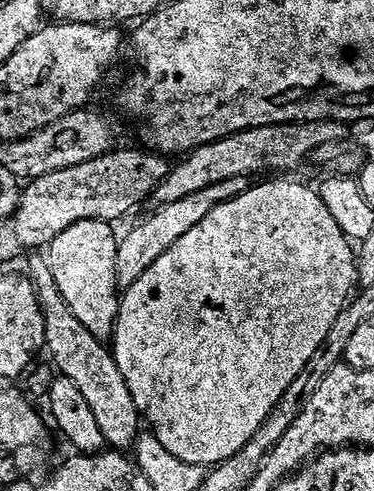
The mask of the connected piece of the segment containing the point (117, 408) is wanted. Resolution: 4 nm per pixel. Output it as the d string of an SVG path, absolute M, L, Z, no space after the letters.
M42 254L30 256L26 274L31 280L37 305L41 309L41 317L45 325L43 347L51 354L50 362L58 374L69 377L73 385L85 401L89 401L89 409L101 429L104 444L111 449L127 449L135 442L135 436L141 430L141 416L137 405L133 405L133 393L129 393L129 385L125 385L125 377L121 377L121 369L117 369L112 348L104 340L93 337L77 317L69 310L69 305L61 297L57 285L53 281L53 273L49 273L49 265Z

